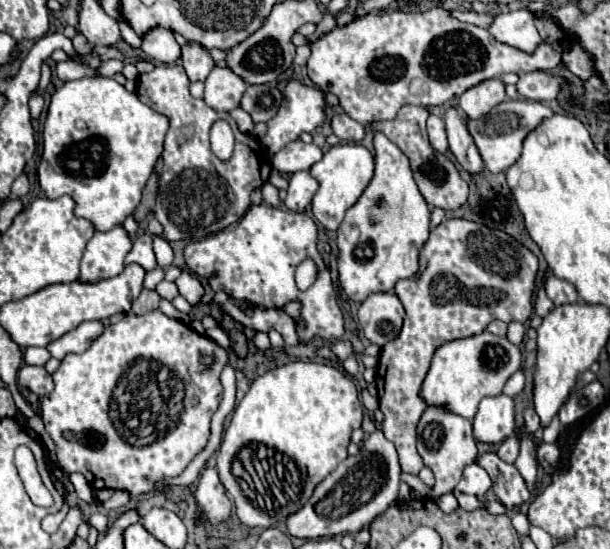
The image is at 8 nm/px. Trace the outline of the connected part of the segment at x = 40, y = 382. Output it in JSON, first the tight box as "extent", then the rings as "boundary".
{"extent":[18,364,54,398],"boundary":[[[24,364],[20,370],[18,370],[18,382],[28,388],[30,392],[38,394],[40,398],[50,394],[54,384],[52,384],[52,376],[46,372],[46,368],[42,366],[28,366]]]}

